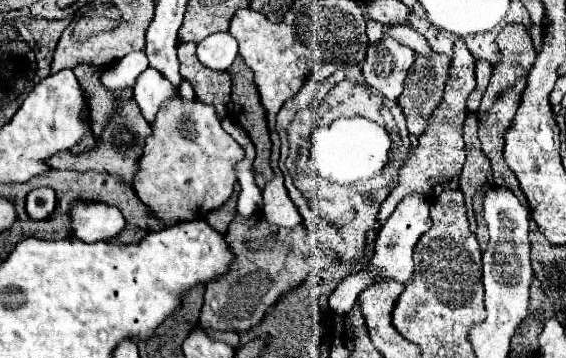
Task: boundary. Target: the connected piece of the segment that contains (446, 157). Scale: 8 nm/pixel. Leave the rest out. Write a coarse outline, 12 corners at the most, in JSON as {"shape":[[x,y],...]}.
{"shape":[[457,39],[443,101],[409,149],[381,223],[413,191],[459,189],[473,55]]}

